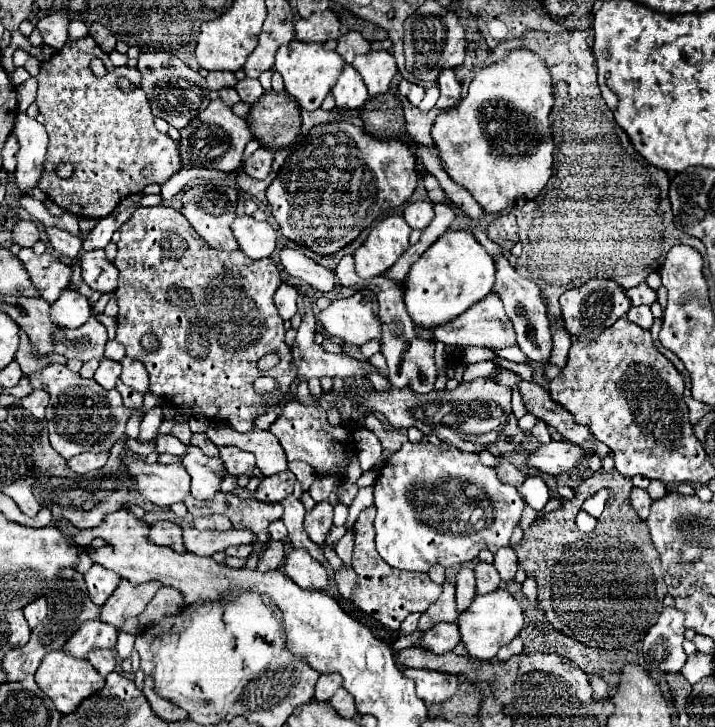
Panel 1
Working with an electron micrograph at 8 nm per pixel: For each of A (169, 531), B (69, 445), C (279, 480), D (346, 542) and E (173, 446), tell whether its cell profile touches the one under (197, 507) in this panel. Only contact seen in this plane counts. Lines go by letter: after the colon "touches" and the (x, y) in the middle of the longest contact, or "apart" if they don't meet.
A: apart
B: apart
C: touches (263, 501)
D: apart
E: apart

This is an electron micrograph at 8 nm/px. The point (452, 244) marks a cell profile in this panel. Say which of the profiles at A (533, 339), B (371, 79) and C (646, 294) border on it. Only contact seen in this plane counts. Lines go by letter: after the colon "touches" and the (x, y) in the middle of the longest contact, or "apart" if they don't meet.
A: touches (494, 275)
B: apart
C: apart

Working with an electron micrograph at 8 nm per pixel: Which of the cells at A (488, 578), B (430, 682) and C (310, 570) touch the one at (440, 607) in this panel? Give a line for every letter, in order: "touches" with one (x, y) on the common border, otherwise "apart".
A: apart
B: apart
C: apart

